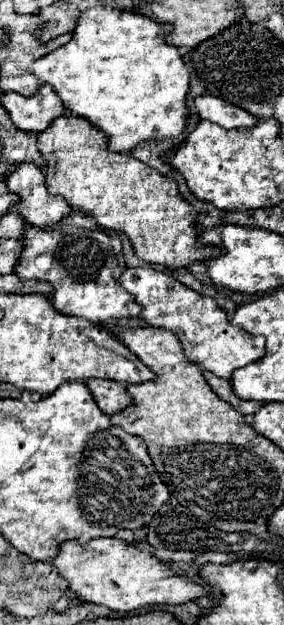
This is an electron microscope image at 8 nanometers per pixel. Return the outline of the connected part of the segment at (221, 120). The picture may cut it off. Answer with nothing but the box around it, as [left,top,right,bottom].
[195,94,259,130]

